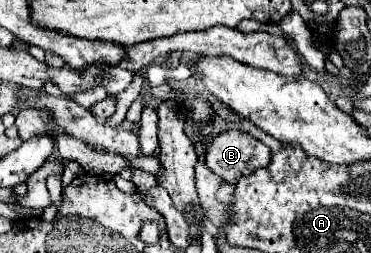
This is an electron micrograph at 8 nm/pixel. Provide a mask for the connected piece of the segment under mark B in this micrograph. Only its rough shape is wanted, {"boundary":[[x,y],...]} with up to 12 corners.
{"boundary":[[241,131],[211,137],[209,169],[231,185],[271,161],[271,149]]}

